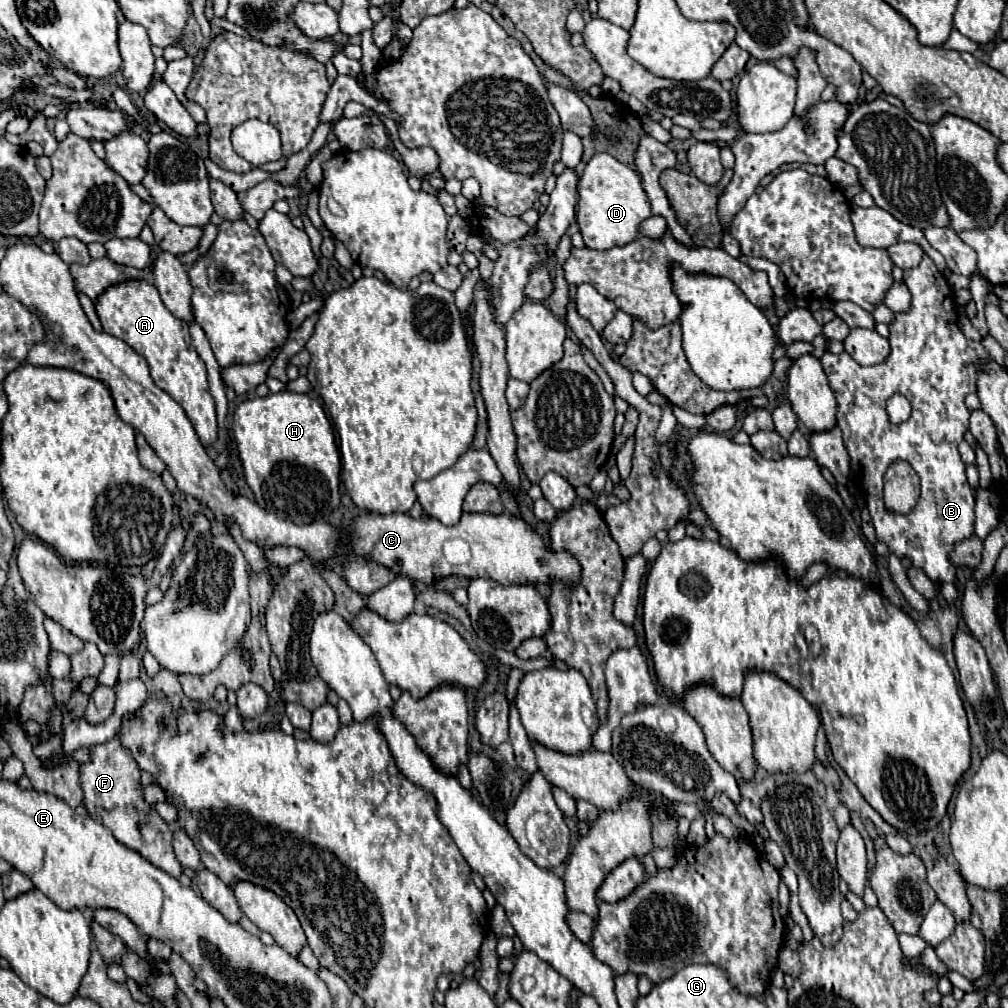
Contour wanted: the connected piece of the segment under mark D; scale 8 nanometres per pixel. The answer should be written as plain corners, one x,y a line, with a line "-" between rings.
596,153
578,183
578,209
576,221
584,237
584,245
604,251
614,245
628,245
638,237
638,227
652,215
648,195
642,189
638,175
608,153

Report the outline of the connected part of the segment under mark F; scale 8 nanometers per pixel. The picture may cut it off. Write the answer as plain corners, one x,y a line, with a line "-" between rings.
114,735
106,743
92,745
90,761
80,763
80,787
84,793
82,805
86,807
88,815
104,823
120,843
132,847
152,865
164,869
178,879
182,875
182,865
172,849
172,831
168,823
156,813
154,805
144,801
140,775
142,771
138,763
134,761
132,753
120,743
118,735

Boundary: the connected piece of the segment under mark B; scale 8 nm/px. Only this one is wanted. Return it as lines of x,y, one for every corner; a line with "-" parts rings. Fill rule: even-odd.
924,255
918,267
904,269
904,283
908,285
912,293
912,309
908,313
896,313
896,321
890,325
890,357
872,367
860,367
848,353
834,355
830,351
822,357
822,367
828,377
828,383
838,399
838,427
844,433
846,449
852,457
854,467
862,467
862,483
866,491
866,505
870,509
878,541
886,543
888,549
896,557
908,557
912,559
914,567
924,571
934,583
946,583
954,581
956,567
950,561
950,553
954,543
968,539
974,533
974,495
966,479
966,465
960,459
958,443
964,439
964,433
968,429
968,417
970,411
964,405
964,397
968,393
976,393
976,359
990,359
982,343
976,343
962,335
958,329
958,313
952,289
946,281
946,277
936,269
934,261
-
894,393
904,395
912,405
912,415
908,421
894,425
888,419
886,413
886,401
-
892,461
908,461
912,463
914,471
920,477
922,493
912,513
908,515
896,515
890,513
884,507
882,501
882,479
886,469

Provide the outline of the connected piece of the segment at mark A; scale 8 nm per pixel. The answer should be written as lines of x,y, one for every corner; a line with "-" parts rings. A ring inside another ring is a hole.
126,281
114,285
96,299
96,313
106,333
126,341
148,361
154,383
168,391
168,395
172,395
172,399
186,411
202,445
214,445
218,439
218,423
216,403
206,381
206,365
192,345
188,325
164,307
156,287
148,281

